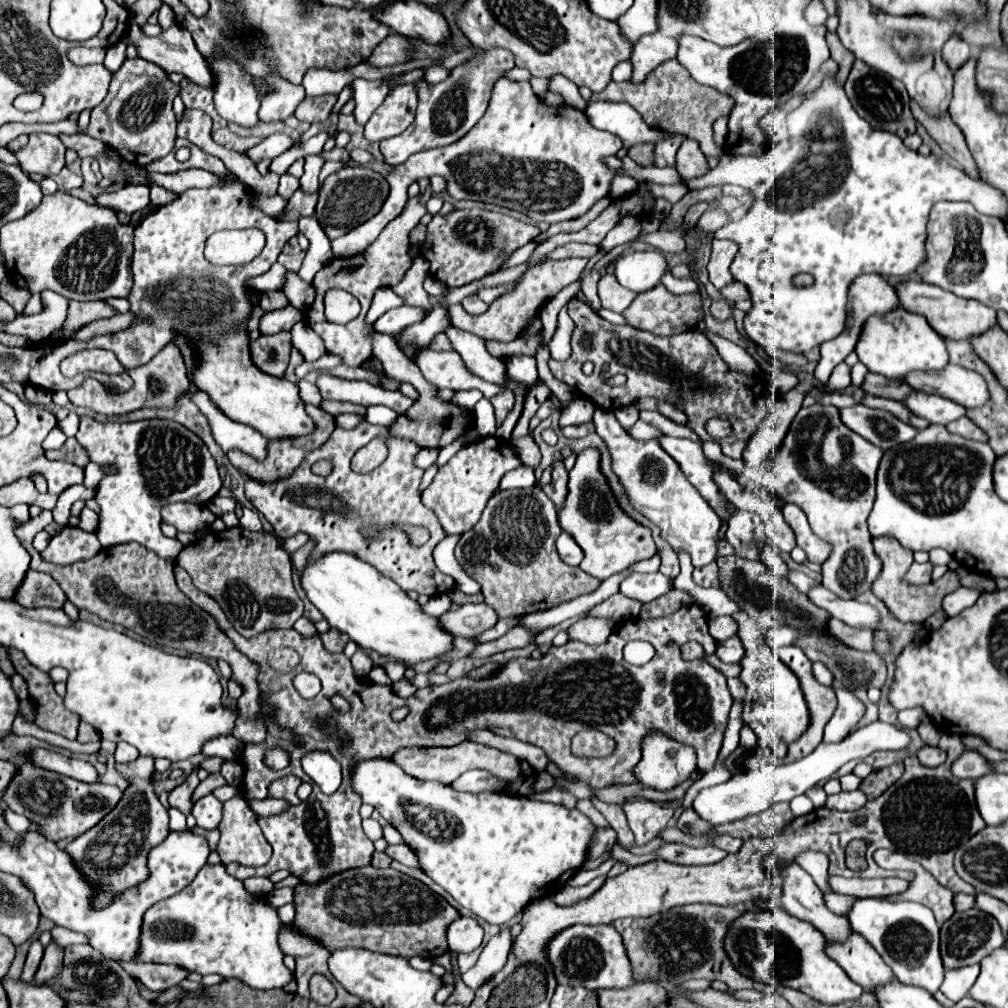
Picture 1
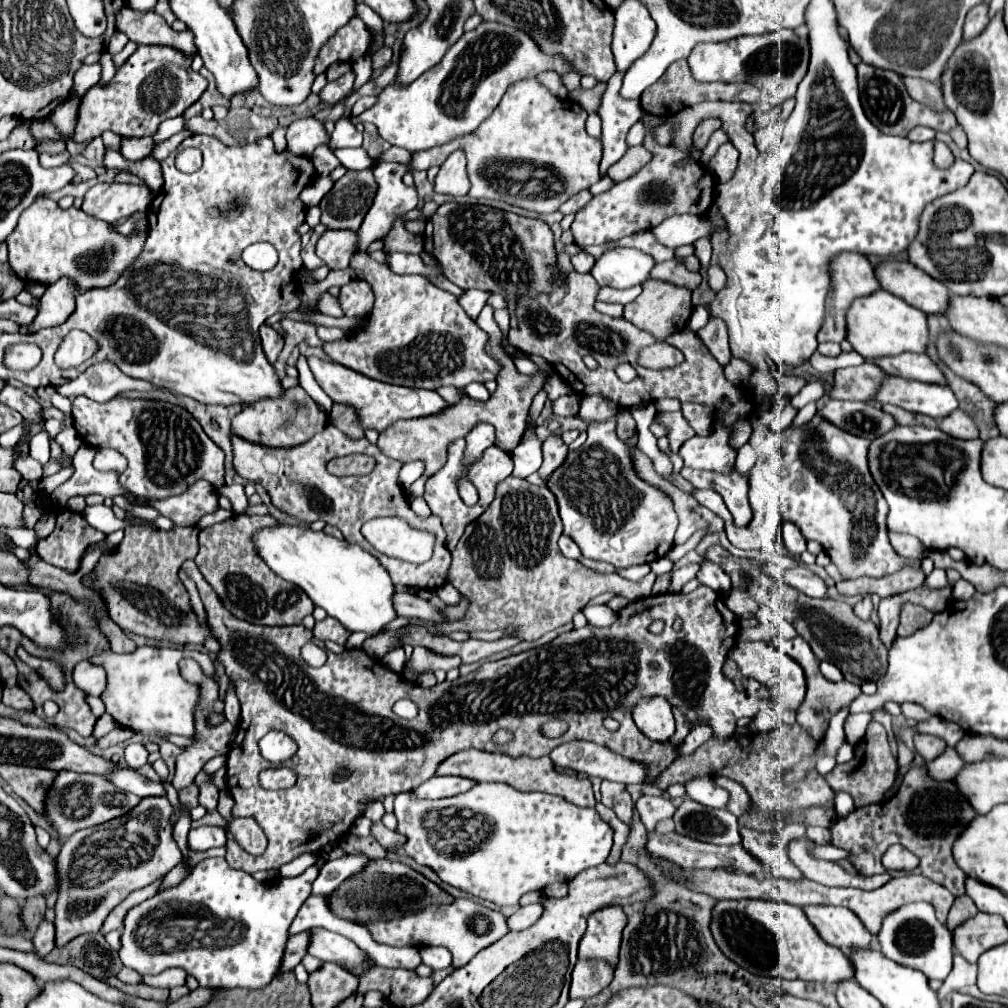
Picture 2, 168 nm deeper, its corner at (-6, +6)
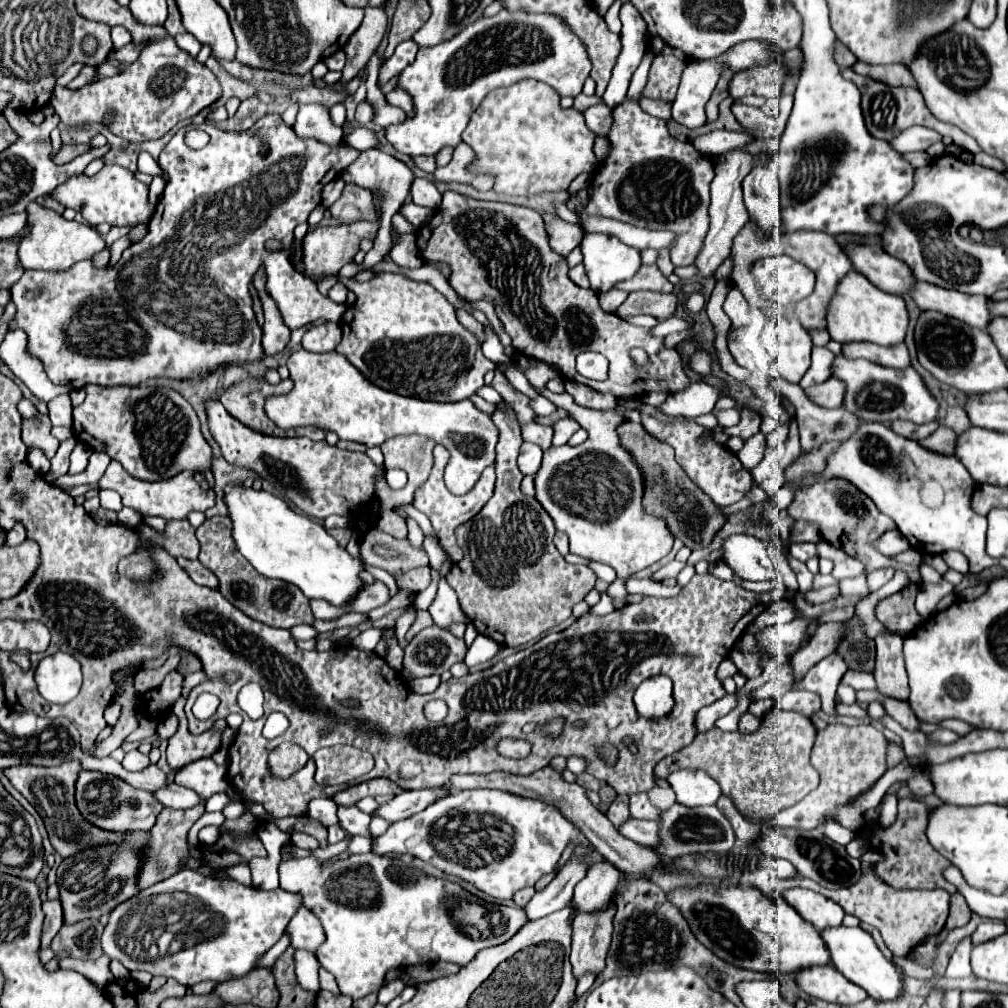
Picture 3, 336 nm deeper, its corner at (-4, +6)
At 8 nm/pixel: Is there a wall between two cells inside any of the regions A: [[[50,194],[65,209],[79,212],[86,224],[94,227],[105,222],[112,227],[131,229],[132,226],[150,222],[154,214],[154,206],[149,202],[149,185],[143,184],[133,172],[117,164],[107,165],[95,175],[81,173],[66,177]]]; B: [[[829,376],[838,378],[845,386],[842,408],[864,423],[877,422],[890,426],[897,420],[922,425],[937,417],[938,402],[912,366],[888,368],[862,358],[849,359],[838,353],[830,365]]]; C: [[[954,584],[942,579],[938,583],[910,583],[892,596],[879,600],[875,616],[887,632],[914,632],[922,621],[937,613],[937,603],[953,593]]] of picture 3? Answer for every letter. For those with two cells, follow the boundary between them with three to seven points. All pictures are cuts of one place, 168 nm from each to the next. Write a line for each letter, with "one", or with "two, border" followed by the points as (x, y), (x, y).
A: one
B: one
C: two, border (921, 584), (915, 597), (914, 608), (922, 620)

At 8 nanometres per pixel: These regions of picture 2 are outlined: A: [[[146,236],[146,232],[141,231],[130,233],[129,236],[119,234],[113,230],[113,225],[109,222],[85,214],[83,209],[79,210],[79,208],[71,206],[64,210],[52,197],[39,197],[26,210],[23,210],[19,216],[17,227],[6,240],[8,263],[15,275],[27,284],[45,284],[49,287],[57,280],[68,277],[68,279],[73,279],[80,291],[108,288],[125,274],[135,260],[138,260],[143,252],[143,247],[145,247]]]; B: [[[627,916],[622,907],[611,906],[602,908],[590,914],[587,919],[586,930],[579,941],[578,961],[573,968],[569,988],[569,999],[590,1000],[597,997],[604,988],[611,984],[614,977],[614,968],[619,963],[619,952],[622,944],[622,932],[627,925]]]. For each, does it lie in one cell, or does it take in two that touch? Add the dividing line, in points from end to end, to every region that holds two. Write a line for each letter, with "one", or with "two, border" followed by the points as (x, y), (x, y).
A: one
B: two, border (578, 960), (599, 959), (606, 962), (613, 969)

